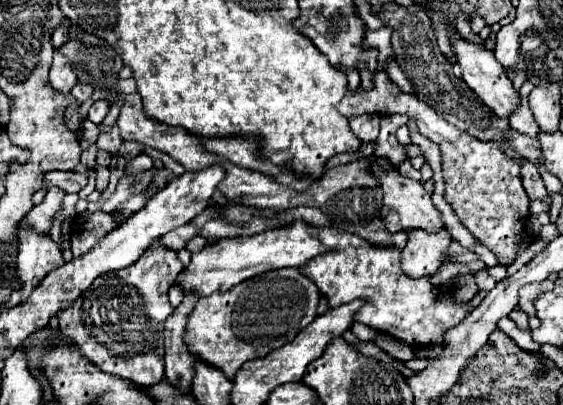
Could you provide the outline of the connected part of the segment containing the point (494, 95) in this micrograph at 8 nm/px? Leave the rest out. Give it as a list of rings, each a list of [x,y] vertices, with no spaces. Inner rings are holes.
[[[451,31],[451,47],[457,57],[457,65],[463,71],[463,81],[479,95],[479,99],[493,109],[497,117],[509,117],[519,105],[519,93],[513,89],[503,65],[495,59],[493,51],[487,51],[481,43],[471,43],[459,35],[459,31]]]

